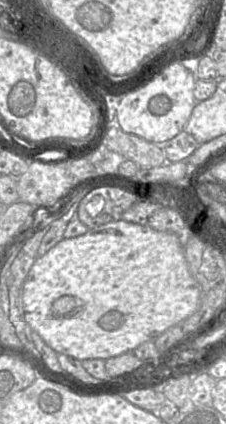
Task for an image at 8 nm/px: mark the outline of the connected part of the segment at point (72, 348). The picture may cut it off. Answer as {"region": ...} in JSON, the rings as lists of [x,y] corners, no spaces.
{"region":[[[124,220],[113,221],[98,226],[74,238],[62,239],[46,254],[35,260],[22,288],[24,316],[31,329],[38,333],[55,352],[68,355],[80,361],[85,359],[107,360],[111,357],[132,351],[145,342],[154,342],[168,328],[190,317],[199,308],[200,297],[201,287],[189,271],[185,249],[181,245],[177,235],[172,232],[154,230],[148,225],[140,225]]]}

